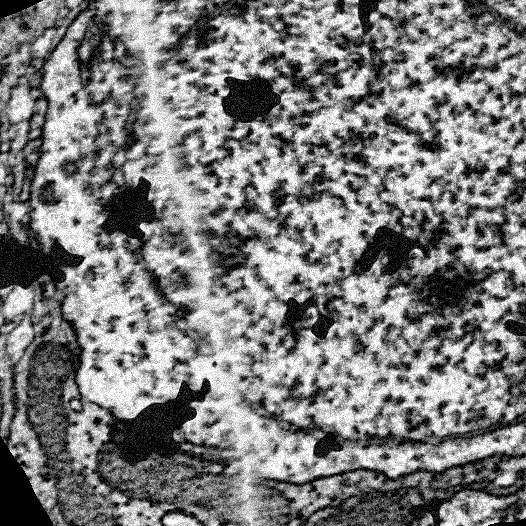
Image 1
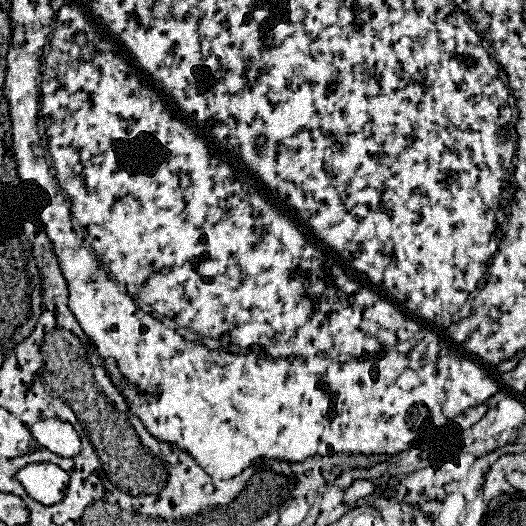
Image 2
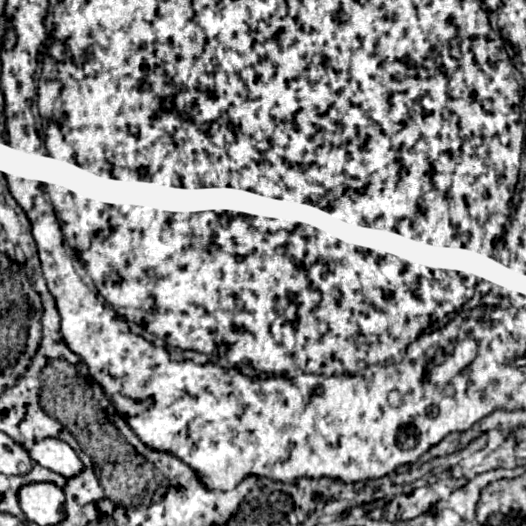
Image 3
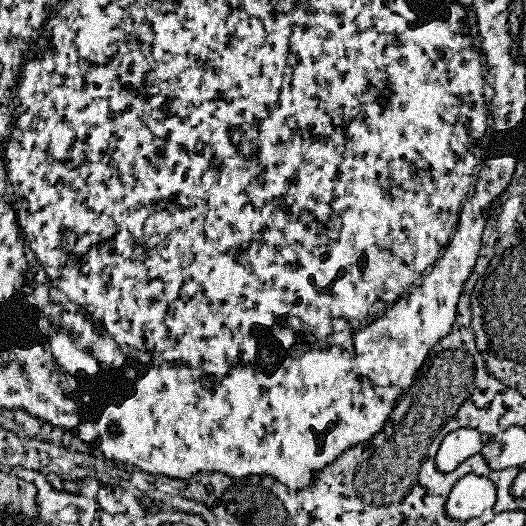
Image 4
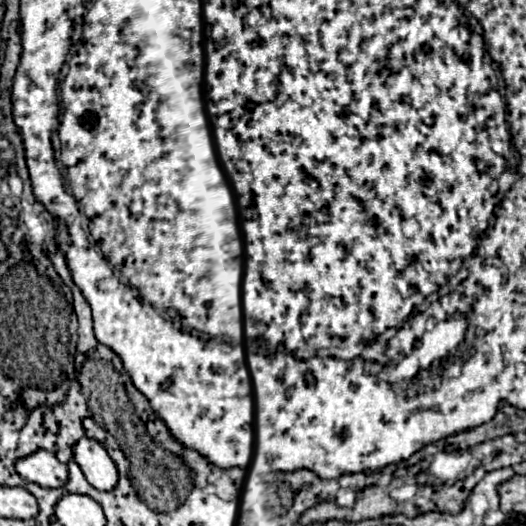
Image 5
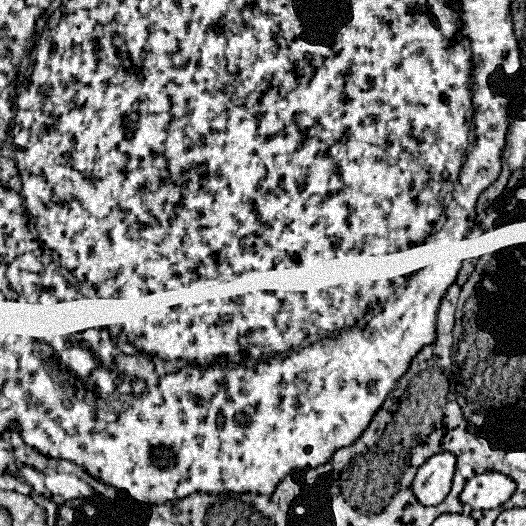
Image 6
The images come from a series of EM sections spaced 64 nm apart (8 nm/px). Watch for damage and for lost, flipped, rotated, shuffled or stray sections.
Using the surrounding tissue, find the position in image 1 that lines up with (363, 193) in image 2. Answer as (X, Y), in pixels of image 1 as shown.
(295, 132)

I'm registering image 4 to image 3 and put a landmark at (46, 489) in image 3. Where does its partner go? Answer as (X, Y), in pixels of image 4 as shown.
(476, 478)

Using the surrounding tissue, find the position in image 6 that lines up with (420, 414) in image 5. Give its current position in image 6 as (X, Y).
(94, 435)

